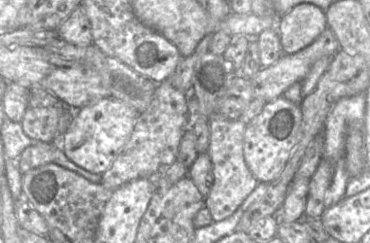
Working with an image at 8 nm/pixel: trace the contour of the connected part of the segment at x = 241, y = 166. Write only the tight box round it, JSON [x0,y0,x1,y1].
[205,120,259,222]

